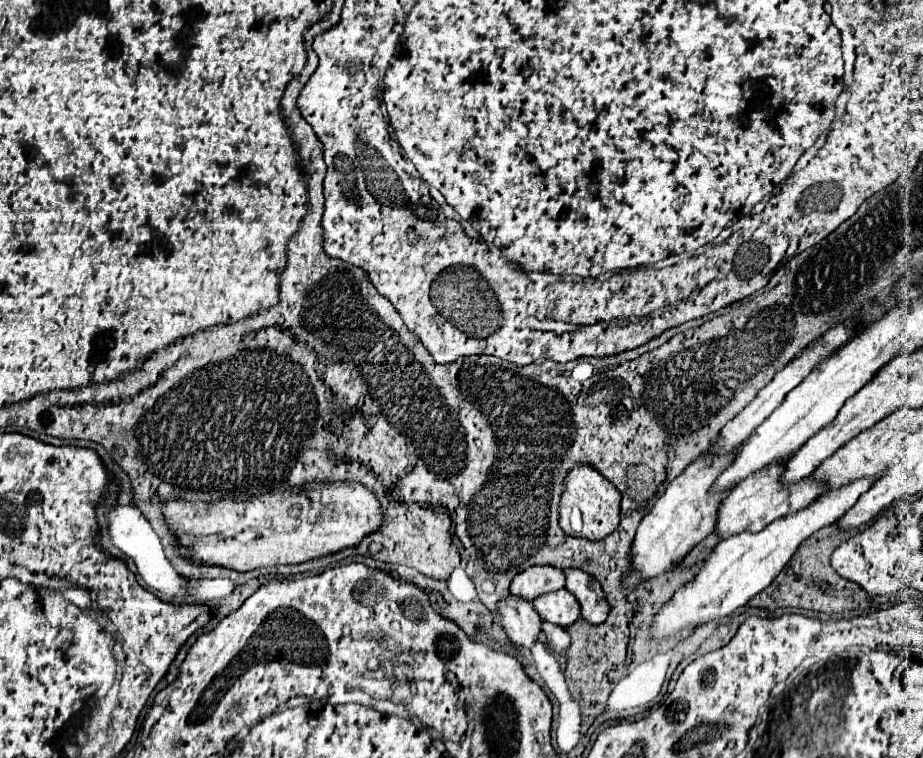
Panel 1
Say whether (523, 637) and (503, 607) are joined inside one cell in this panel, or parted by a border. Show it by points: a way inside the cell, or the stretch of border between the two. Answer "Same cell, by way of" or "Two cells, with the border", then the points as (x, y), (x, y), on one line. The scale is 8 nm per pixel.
Same cell, by way of (515, 623)

